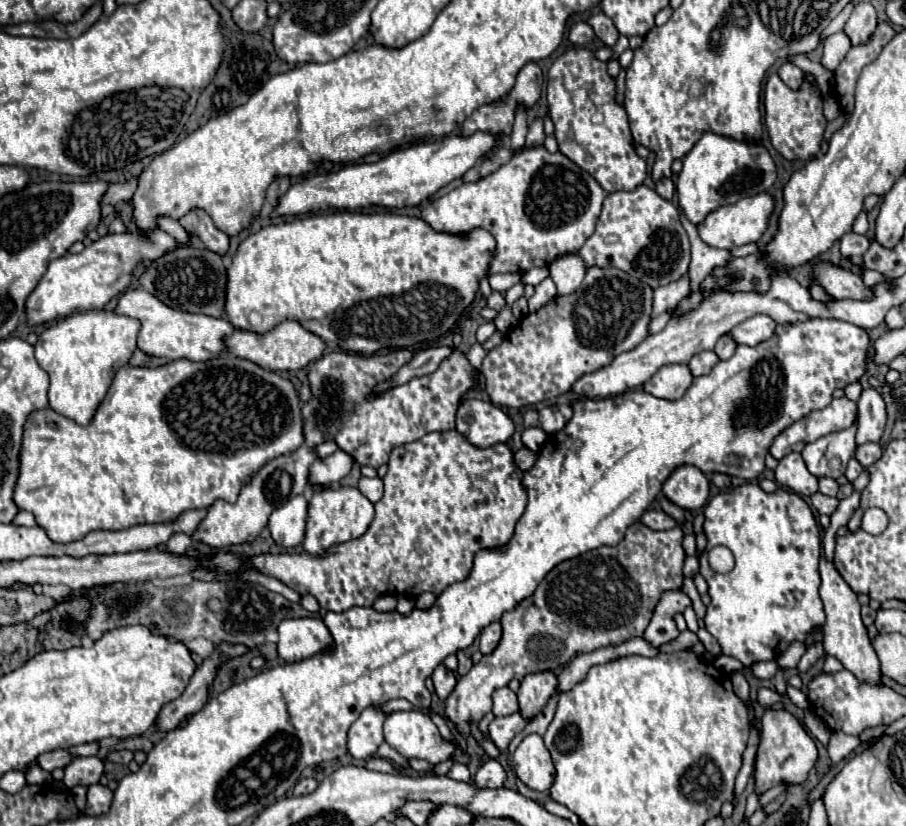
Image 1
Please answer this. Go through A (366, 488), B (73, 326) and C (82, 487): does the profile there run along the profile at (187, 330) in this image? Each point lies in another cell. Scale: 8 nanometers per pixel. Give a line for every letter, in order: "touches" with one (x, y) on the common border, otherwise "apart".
A: apart
B: touches (134, 318)
C: touches (198, 361)

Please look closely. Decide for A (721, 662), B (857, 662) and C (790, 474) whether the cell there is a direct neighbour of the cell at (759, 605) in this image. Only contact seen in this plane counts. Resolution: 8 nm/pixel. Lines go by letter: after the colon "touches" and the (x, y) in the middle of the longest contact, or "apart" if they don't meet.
A: touches (734, 658)
B: touches (819, 593)
C: touches (790, 489)

